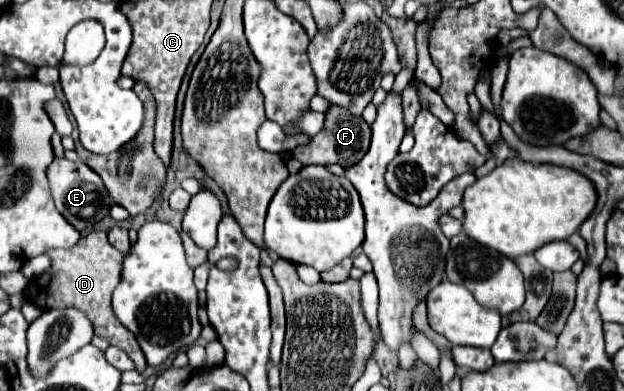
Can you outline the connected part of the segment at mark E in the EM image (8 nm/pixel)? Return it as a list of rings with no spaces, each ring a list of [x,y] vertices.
[[[54,159],[48,167],[48,181],[52,189],[52,197],[56,203],[56,209],[62,213],[62,217],[82,235],[92,231],[104,217],[108,217],[112,207],[112,197],[108,195],[108,189],[104,187],[102,179],[86,165],[86,163],[72,163],[68,159]]]

